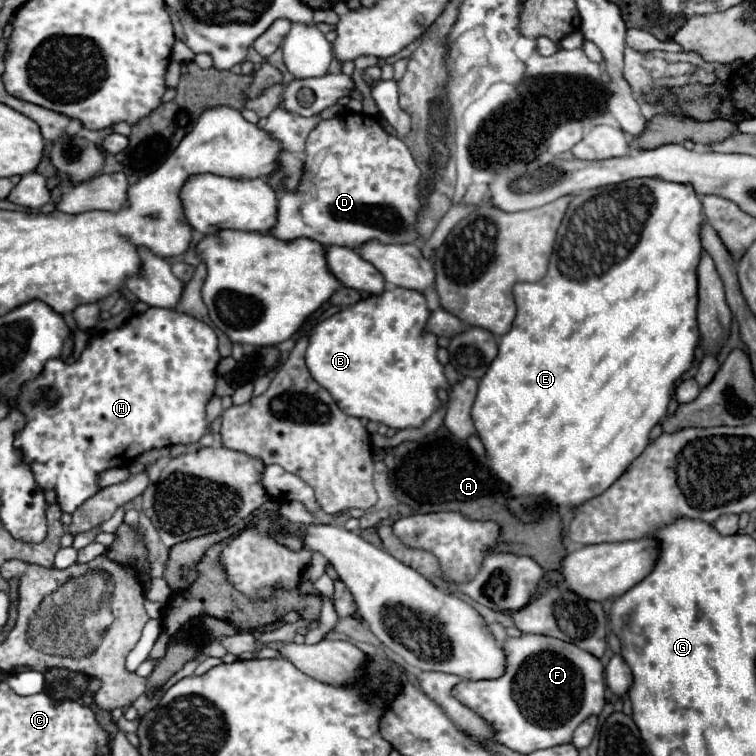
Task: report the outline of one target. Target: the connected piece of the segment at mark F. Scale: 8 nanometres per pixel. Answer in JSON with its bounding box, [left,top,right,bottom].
[452,635,604,753]

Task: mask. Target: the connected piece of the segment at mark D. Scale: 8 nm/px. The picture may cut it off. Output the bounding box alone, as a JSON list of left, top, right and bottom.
[272,113,422,249]

